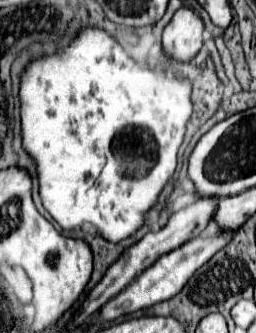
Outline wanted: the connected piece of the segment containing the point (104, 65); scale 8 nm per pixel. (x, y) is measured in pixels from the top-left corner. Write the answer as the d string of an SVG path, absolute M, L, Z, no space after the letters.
M84 27L80 33L68 43L68 47L62 47L54 55L44 55L38 59L32 59L24 71L20 73L20 121L22 121L22 147L30 155L30 159L36 163L36 175L40 183L40 199L44 203L44 209L52 215L52 219L64 229L74 231L82 229L86 223L94 225L98 235L108 243L120 243L134 235L142 225L146 213L158 203L158 195L166 187L166 183L172 179L176 165L178 165L178 149L184 141L188 117L192 115L192 81L186 81L184 77L168 77L164 71L154 71L148 65L136 63L130 59L126 49L104 29L100 27Z

